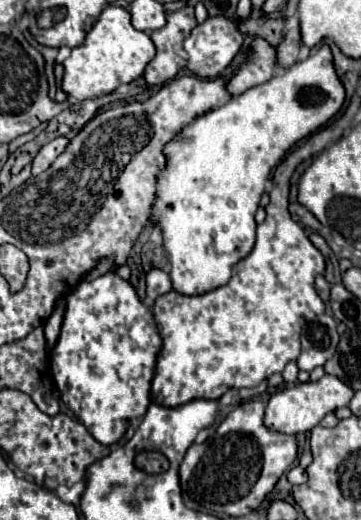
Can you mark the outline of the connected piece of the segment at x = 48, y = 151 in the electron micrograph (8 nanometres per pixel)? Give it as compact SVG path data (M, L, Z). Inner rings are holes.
M59 136L59 138L51 140L49 144L45 144L45 146L39 150L39 154L35 156L35 160L33 160L31 174L33 174L33 176L39 176L41 172L45 172L45 170L55 162L55 158L57 158L59 154L63 154L63 150L65 150L67 146L69 146L69 140L67 140L65 136Z

